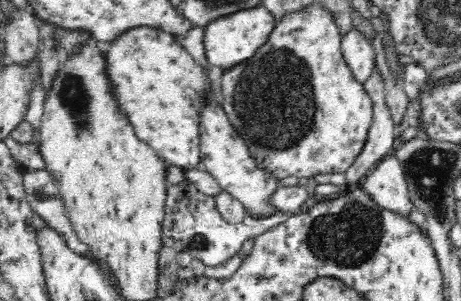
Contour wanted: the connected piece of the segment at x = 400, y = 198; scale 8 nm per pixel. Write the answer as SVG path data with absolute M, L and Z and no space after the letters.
M395 152L388 153L377 161L362 179L362 184L382 207L408 216L414 206L408 193L404 170Z

